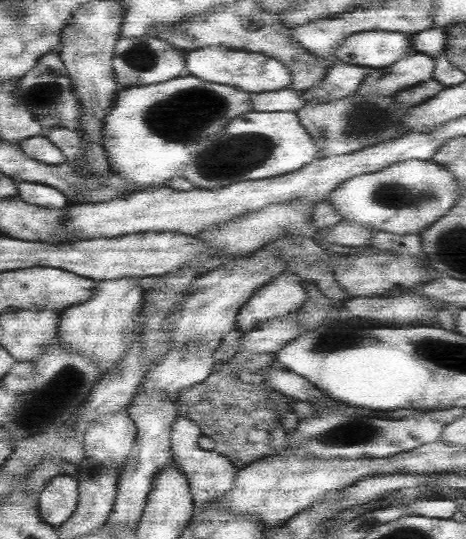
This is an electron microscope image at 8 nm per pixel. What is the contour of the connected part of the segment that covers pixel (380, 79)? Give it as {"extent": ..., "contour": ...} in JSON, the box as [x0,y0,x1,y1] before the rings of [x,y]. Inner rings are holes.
{"extent":[358,50,436,96],"contour":[[[414,50],[412,56],[404,56],[396,64],[388,68],[376,68],[362,82],[358,96],[394,96],[402,88],[410,88],[434,78],[436,58],[428,54],[420,54]]]}

